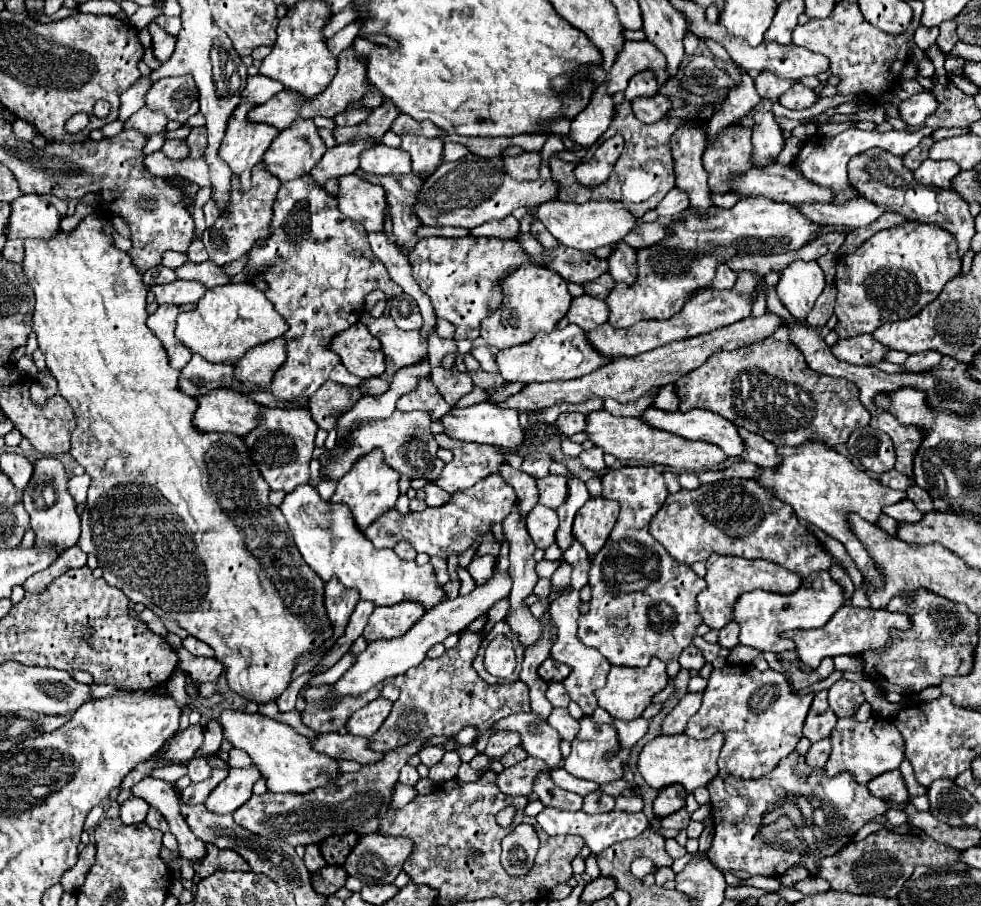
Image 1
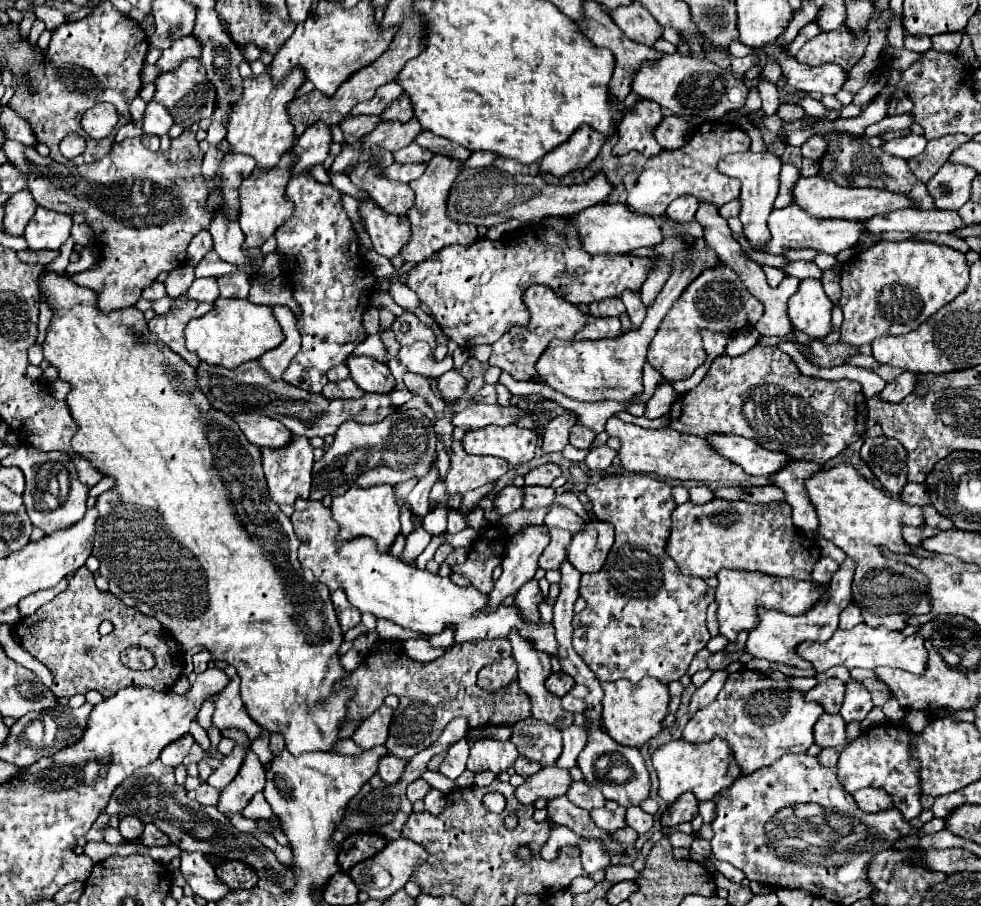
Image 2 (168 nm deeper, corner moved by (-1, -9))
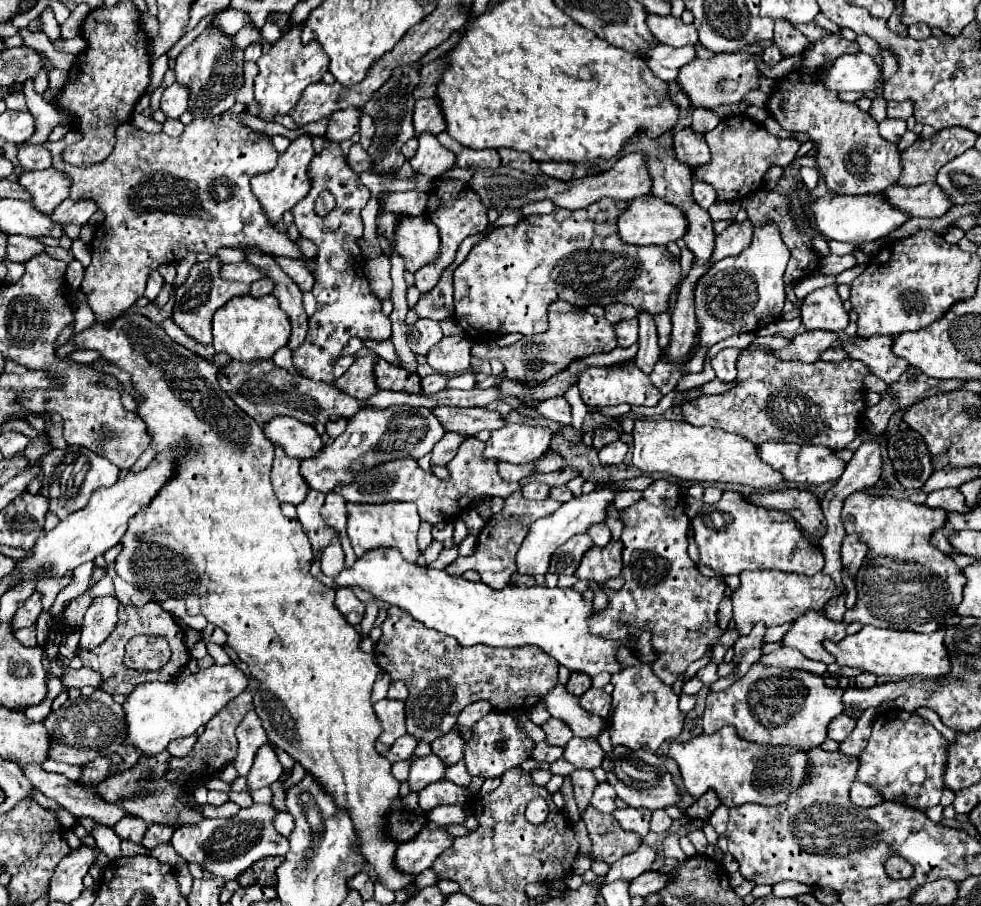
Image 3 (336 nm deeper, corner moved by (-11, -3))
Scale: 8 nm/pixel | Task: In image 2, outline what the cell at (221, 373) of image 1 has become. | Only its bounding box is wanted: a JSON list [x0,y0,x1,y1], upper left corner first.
[196,361,394,437]

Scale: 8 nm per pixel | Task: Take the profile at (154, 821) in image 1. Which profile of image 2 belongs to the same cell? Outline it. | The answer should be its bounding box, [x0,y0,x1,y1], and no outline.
[140,823,170,847]

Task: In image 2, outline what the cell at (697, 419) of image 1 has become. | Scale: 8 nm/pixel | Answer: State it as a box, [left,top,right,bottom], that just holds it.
[704,433,790,475]

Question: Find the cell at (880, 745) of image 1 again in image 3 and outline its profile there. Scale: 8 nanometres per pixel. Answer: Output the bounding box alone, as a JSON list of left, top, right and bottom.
[856,709,948,809]

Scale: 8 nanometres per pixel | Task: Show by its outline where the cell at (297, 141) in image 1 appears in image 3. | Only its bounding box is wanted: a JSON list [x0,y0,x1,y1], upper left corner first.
[326,109,362,143]

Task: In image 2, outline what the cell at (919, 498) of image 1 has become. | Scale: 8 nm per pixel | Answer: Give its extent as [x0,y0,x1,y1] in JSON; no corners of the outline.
[922,505,954,529]

